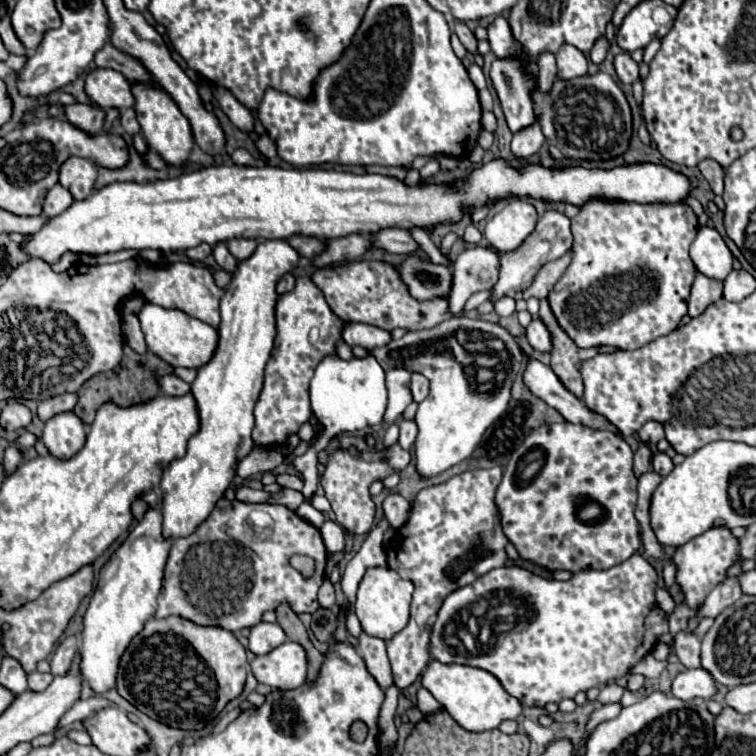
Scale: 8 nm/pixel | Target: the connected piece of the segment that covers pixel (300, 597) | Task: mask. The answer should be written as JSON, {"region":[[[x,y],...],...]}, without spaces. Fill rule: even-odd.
{"region":[[[220,498],[212,514],[194,534],[182,540],[172,540],[166,568],[168,580],[164,572],[156,618],[180,616],[198,626],[218,626],[238,632],[256,626],[266,610],[276,610],[280,604],[288,604],[296,614],[314,614],[318,610],[316,592],[324,580],[326,548],[318,528],[304,522],[286,506],[246,504]],[[254,508],[262,508],[274,518],[274,534],[270,540],[254,542],[244,536],[242,524]],[[294,554],[306,554],[316,560],[312,578],[306,580],[290,566],[290,556]]]}

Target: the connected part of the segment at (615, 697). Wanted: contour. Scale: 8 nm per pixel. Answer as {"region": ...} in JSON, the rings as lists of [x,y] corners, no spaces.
{"region":[[[608,684],[608,686],[602,686],[602,688],[600,688],[600,694],[598,694],[598,702],[602,702],[602,704],[620,702],[622,692],[624,692],[624,688],[620,688],[618,684]]]}

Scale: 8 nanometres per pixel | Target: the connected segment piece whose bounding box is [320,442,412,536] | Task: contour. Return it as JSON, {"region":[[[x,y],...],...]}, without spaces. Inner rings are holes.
{"region":[[[398,442],[388,448],[382,448],[382,450],[360,452],[358,448],[350,446],[350,448],[338,448],[338,450],[330,452],[328,462],[326,462],[326,470],[320,476],[320,484],[324,488],[328,502],[332,504],[332,512],[336,514],[336,522],[342,524],[354,536],[368,534],[370,528],[374,526],[374,510],[376,510],[374,502],[370,498],[370,492],[368,492],[370,484],[374,480],[384,480],[386,476],[404,470],[410,460],[412,460],[410,452],[402,450]]]}

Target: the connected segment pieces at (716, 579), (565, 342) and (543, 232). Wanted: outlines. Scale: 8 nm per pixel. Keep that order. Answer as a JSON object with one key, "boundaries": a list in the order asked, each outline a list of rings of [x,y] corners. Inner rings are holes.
{"boundaries":[[[[712,528],[710,532],[680,546],[676,550],[672,562],[678,566],[676,582],[680,584],[680,588],[684,592],[684,602],[690,608],[702,606],[702,602],[706,600],[710,590],[724,580],[724,572],[726,572],[726,568],[730,568],[734,564],[736,556],[738,556],[738,540],[726,528]]],[[[540,300],[540,320],[546,324],[550,336],[552,336],[552,350],[550,350],[550,368],[560,378],[560,382],[578,398],[582,400],[582,378],[578,376],[578,364],[582,360],[594,358],[598,354],[596,348],[578,348],[564,332],[558,328],[558,322],[554,320],[554,314],[548,308],[548,300]]],[[[548,210],[544,216],[538,218],[538,224],[534,228],[534,232],[522,242],[520,248],[502,254],[502,268],[500,268],[500,278],[498,284],[492,288],[492,302],[502,298],[502,296],[514,296],[518,290],[526,290],[536,272],[550,260],[560,258],[566,250],[570,250],[572,246],[572,232],[570,232],[570,218],[566,218],[566,214],[556,212],[556,210]]]]}

